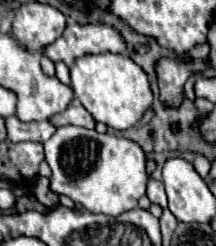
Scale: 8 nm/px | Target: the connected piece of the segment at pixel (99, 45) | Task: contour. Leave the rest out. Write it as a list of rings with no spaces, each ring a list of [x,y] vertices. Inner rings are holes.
[[[66,24],[62,38],[48,44],[48,48],[42,48],[42,54],[52,62],[63,62],[69,68],[74,64],[74,58],[104,52],[126,52],[120,32],[106,24]]]

